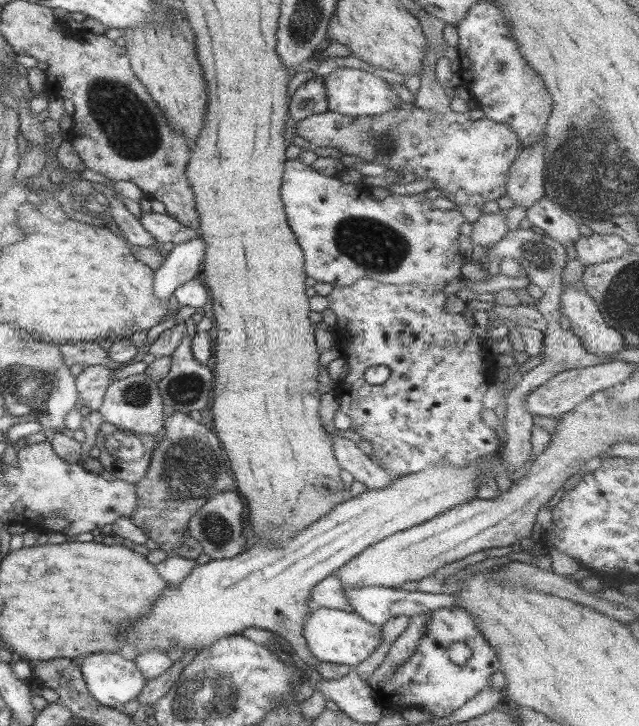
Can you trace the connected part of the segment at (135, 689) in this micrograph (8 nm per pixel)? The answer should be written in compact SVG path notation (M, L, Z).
M94 653L79 661L89 694L101 705L110 709L120 708L139 697L147 684L144 675L131 657L121 653Z

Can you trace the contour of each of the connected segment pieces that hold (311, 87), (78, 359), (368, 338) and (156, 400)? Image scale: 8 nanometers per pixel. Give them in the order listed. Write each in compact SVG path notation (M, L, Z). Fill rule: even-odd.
M320 76L306 80L291 97L289 117L294 121L328 111L326 86Z
M78 341L75 343L64 343L59 345L62 352L62 360L66 366L74 364L90 366L92 364L109 363L108 352L102 348L98 341Z
M369 278L358 279L348 286L336 285L326 295L329 309L337 317L334 327L337 346L349 364L346 378L333 386L339 410L352 419L350 429L356 436L373 446L374 454L369 459L380 467L396 470L400 477L436 464L466 467L502 447L495 430L481 419L484 395L492 375L498 372L499 362L485 347L484 340L474 335L463 316L446 312L447 296L444 286L438 284L393 285ZM376 364L388 366L391 373L383 384L371 385L364 380L364 374Z
M140 373L112 381L97 411L102 415L103 422L117 426L122 432L156 435L165 424L164 405L158 382Z

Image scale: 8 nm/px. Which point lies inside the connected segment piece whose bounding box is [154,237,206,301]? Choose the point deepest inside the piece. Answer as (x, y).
(184, 262)

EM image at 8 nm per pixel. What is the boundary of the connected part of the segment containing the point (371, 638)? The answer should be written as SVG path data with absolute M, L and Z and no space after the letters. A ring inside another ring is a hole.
M319 608L310 612L303 625L303 635L318 661L343 666L358 666L382 645L382 626L374 626L356 612Z

